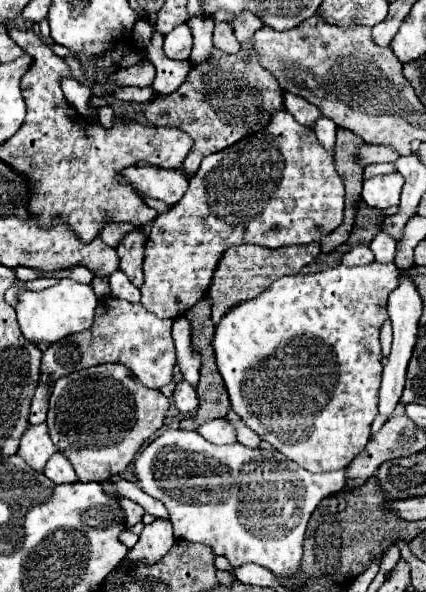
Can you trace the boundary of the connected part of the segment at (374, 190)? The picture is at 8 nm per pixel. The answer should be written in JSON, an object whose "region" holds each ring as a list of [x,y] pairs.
{"region":[[[398,172],[394,174],[386,174],[386,176],[374,176],[374,178],[368,178],[364,182],[364,192],[362,192],[362,198],[368,206],[374,206],[374,208],[380,208],[380,210],[386,210],[394,204],[400,202],[400,190],[402,190],[402,176]]]}

